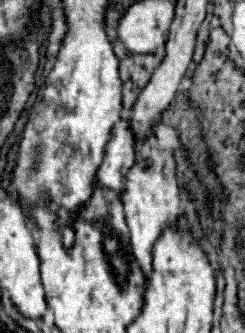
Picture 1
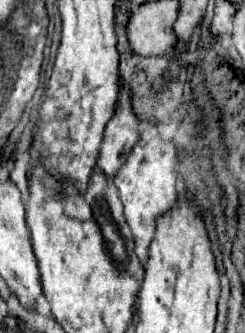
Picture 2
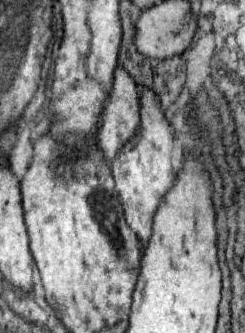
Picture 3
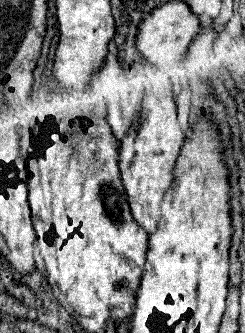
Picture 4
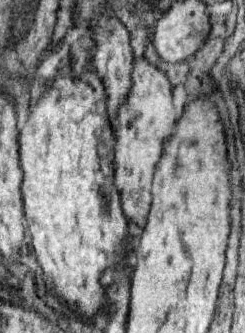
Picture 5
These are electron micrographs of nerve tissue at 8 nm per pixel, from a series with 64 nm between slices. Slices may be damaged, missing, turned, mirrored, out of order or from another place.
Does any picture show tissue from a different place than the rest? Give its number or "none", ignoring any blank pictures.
none

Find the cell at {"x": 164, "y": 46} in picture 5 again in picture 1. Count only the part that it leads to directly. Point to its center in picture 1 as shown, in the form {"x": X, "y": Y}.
{"x": 144, "y": 27}

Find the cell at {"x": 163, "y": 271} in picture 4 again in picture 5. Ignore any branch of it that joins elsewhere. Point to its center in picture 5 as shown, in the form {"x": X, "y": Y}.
{"x": 180, "y": 261}

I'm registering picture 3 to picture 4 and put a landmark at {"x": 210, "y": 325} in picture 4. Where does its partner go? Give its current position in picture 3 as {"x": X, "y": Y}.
{"x": 203, "y": 327}

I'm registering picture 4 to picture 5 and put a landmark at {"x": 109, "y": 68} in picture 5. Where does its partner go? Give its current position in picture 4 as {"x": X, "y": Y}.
{"x": 103, "y": 72}

